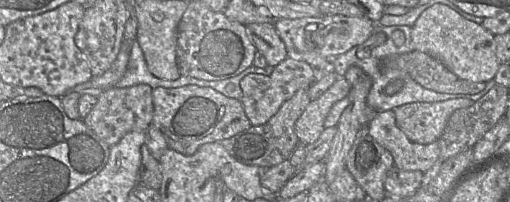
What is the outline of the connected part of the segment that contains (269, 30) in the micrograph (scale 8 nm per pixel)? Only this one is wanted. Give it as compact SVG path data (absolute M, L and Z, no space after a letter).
M253 23L246 28L256 50L264 55L269 66L275 67L288 57L286 46L273 23Z

